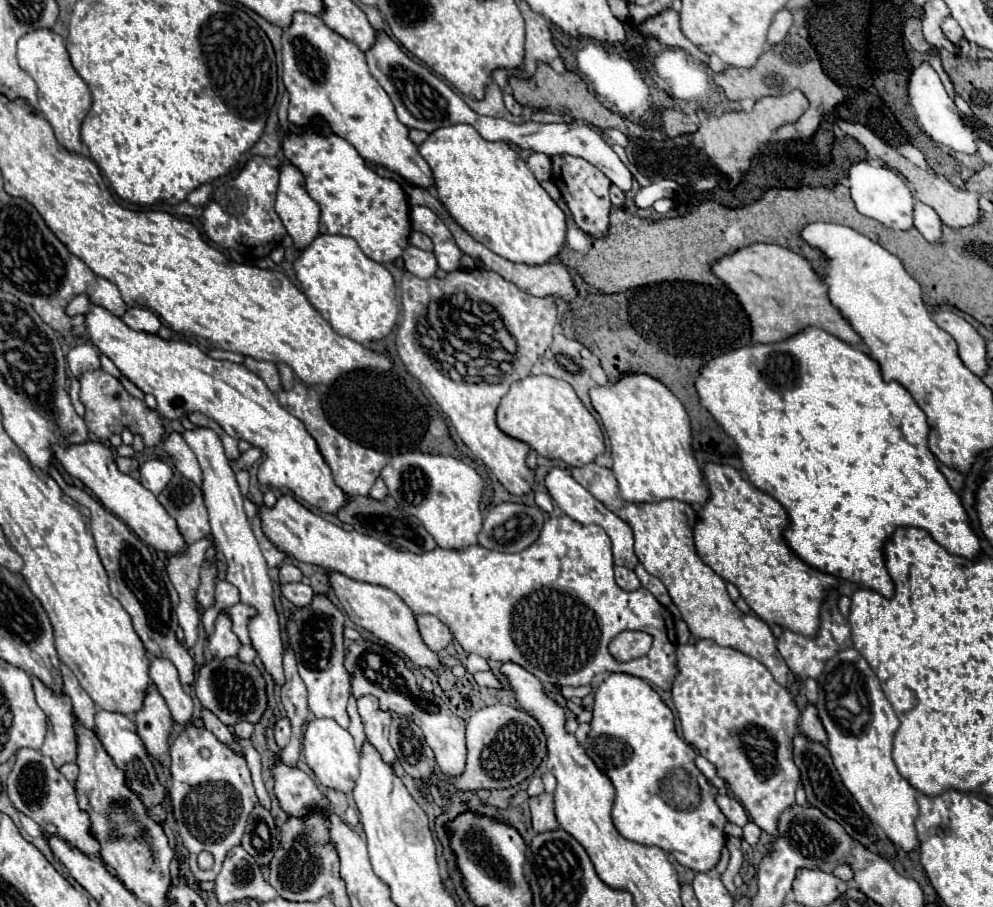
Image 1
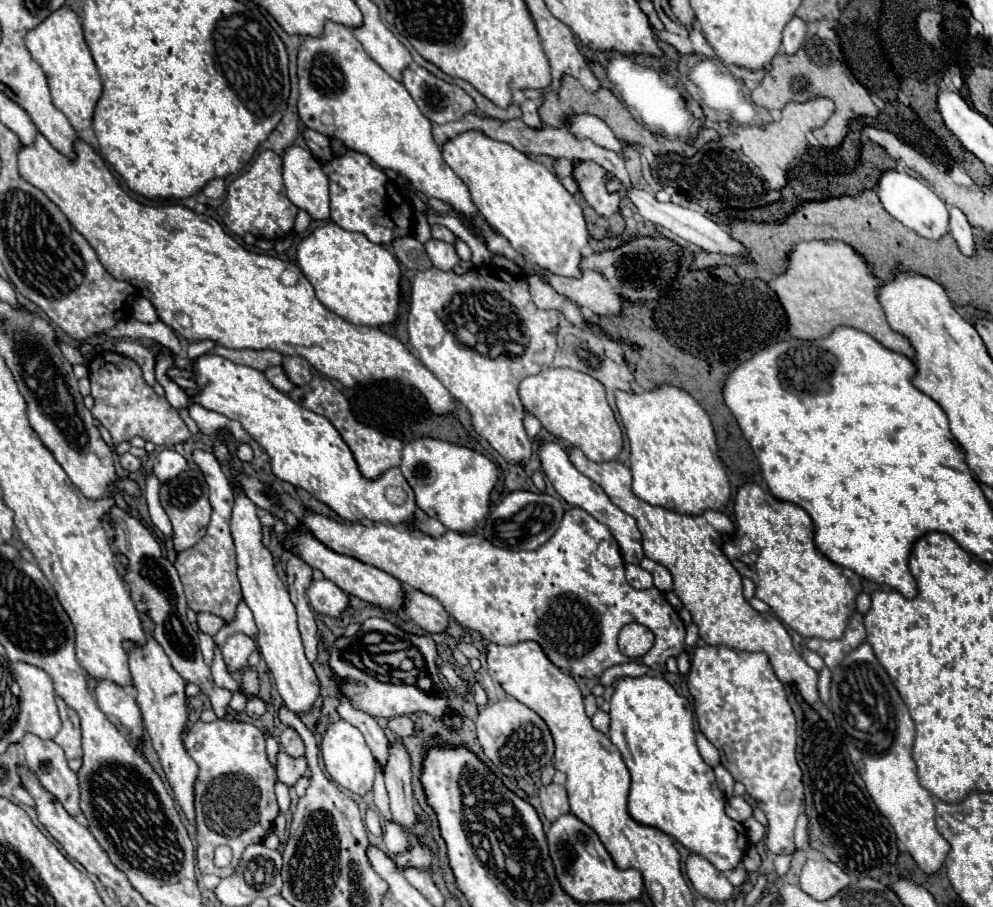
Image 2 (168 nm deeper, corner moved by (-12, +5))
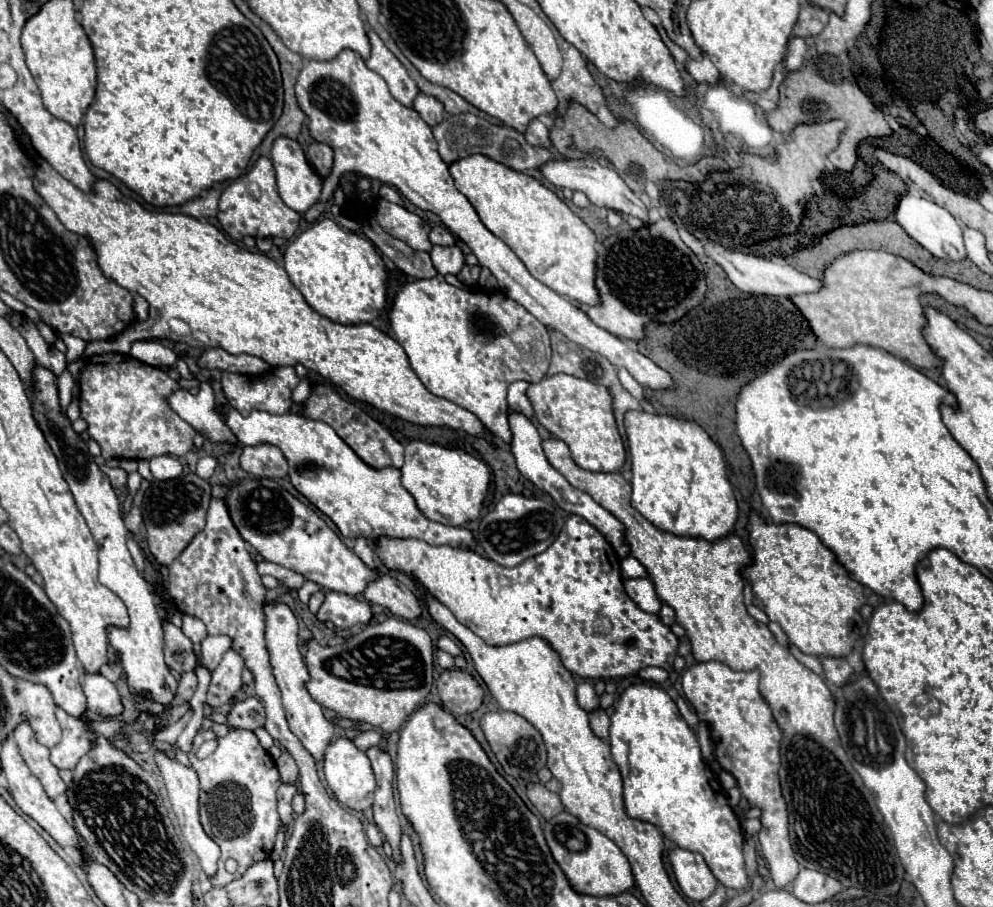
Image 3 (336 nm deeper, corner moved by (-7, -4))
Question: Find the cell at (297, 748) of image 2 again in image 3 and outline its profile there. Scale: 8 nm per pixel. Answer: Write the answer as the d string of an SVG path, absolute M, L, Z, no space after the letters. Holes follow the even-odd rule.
M287 751L281 753L281 757L277 759L277 767L279 767L279 773L281 773L281 781L283 783L291 783L291 785L297 785L297 779L299 779L299 769L293 761L293 757L289 757Z

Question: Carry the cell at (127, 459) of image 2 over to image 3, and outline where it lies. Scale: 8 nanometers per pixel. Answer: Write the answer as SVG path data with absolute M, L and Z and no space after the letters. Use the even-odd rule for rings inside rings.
M105 467L103 473L109 477L111 487L117 489L117 487L125 487L127 485L127 473L123 469L109 469L109 467Z

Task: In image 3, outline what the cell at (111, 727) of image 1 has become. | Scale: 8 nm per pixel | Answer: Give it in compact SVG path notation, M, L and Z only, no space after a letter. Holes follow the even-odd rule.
M85 673L83 693L87 697L87 707L101 717L113 717L123 711L117 687L101 673Z

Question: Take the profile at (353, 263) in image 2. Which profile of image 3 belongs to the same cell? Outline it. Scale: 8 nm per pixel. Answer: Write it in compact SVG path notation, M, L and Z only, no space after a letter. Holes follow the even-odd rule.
M319 219L299 233L283 255L285 271L305 301L335 323L371 321L385 305L385 265L373 243L343 229L333 219Z

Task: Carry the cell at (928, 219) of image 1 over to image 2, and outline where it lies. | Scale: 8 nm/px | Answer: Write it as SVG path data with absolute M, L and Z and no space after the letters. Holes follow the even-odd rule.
M948 206L948 214L950 214L948 234L956 240L962 254L972 256L974 254L974 240L972 240L972 230L970 230L966 216L956 206Z

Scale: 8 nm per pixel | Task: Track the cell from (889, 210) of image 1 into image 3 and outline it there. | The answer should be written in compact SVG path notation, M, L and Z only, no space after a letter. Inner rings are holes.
M907 193L899 199L893 219L909 233L909 237L913 237L931 255L939 259L949 259L949 261L963 261L967 257L965 245L963 245L963 229L959 221L947 209L939 207L937 203L927 201L925 197L919 197L915 193Z

